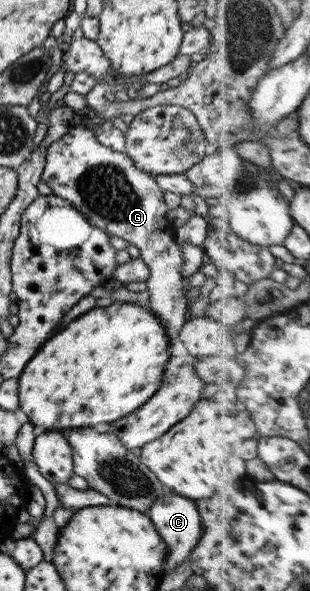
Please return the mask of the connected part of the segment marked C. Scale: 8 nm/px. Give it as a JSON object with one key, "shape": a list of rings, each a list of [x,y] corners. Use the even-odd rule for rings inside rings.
{"shape":[[[165,494],[163,498],[157,498],[149,512],[151,522],[168,548],[163,566],[165,573],[189,559],[203,534],[202,520],[195,502],[177,494]]]}

